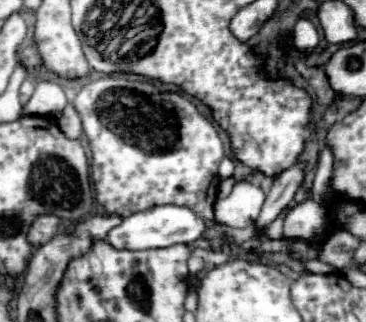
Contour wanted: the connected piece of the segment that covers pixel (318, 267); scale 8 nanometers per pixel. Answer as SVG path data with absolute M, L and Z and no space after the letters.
M310 259L310 261L306 261L304 267L306 267L310 273L334 273L334 271L336 271L334 267L330 267L330 265L326 265L326 263L318 261L318 259Z

